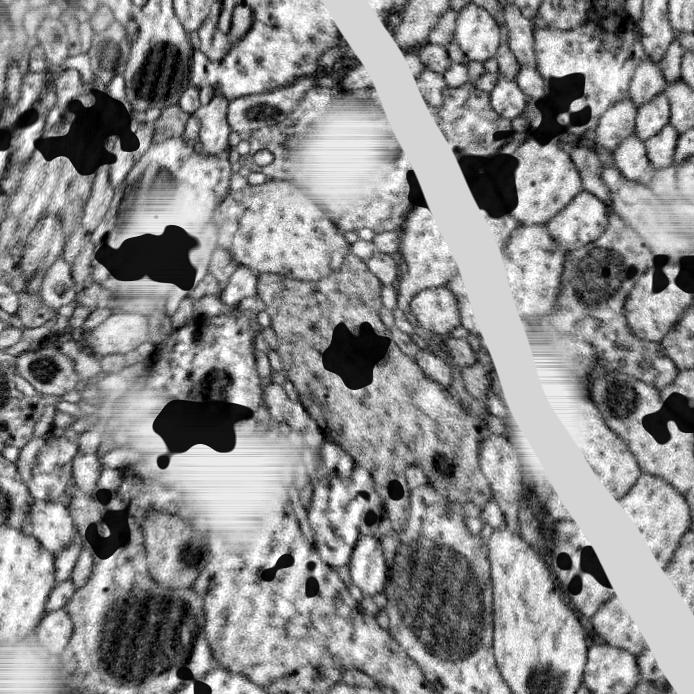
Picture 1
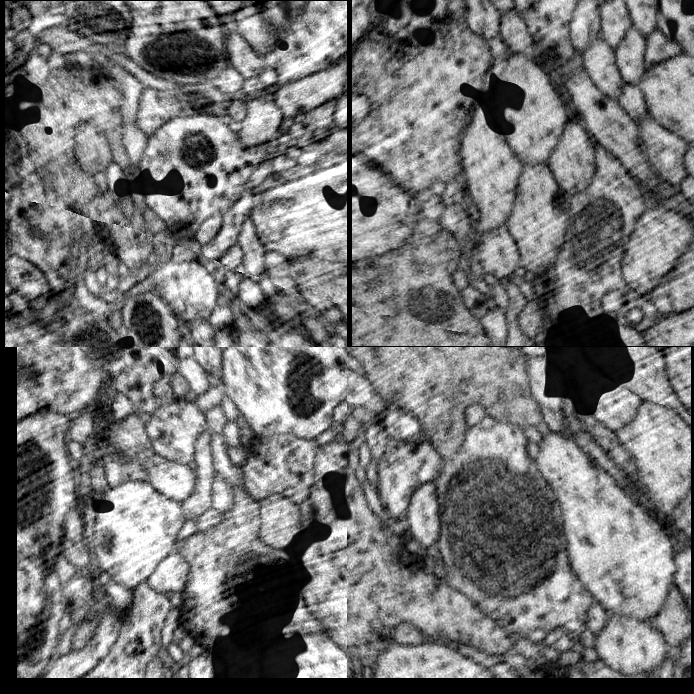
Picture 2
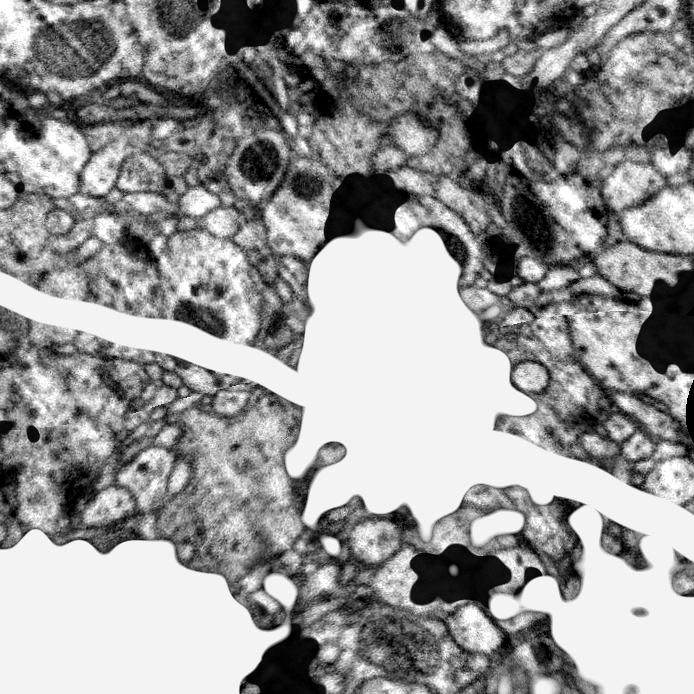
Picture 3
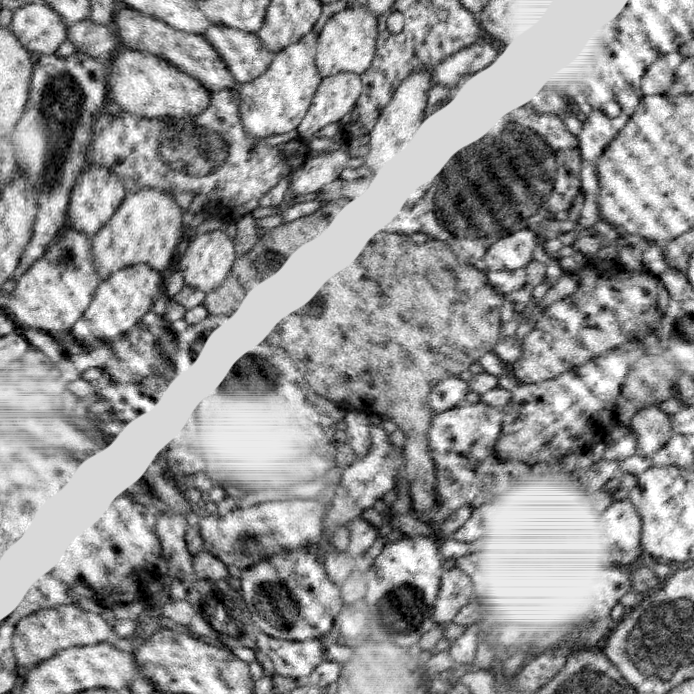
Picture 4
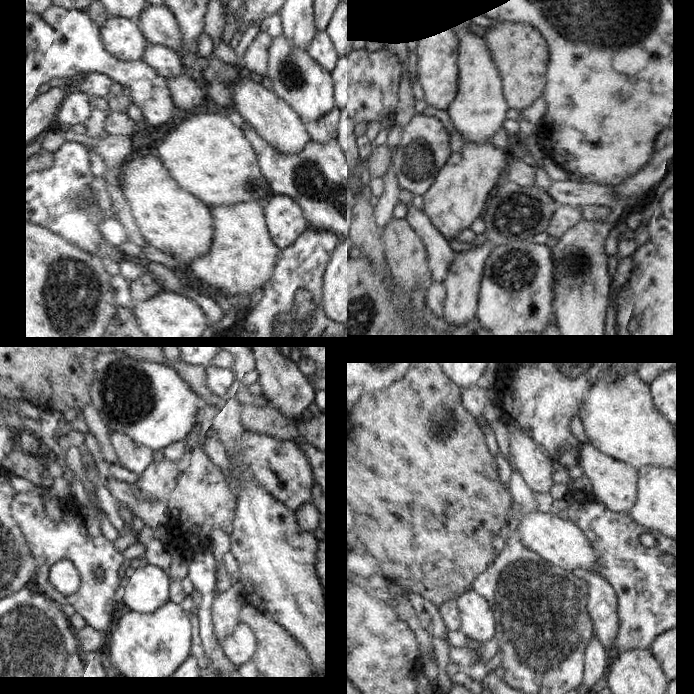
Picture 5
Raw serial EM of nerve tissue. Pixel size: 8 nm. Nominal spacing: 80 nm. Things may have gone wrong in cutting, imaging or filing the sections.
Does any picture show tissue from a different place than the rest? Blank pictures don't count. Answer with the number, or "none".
none

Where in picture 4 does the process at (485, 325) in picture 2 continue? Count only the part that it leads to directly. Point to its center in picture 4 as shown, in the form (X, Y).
(516, 168)

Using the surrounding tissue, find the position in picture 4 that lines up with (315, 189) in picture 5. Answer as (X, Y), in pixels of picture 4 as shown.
(56, 162)

